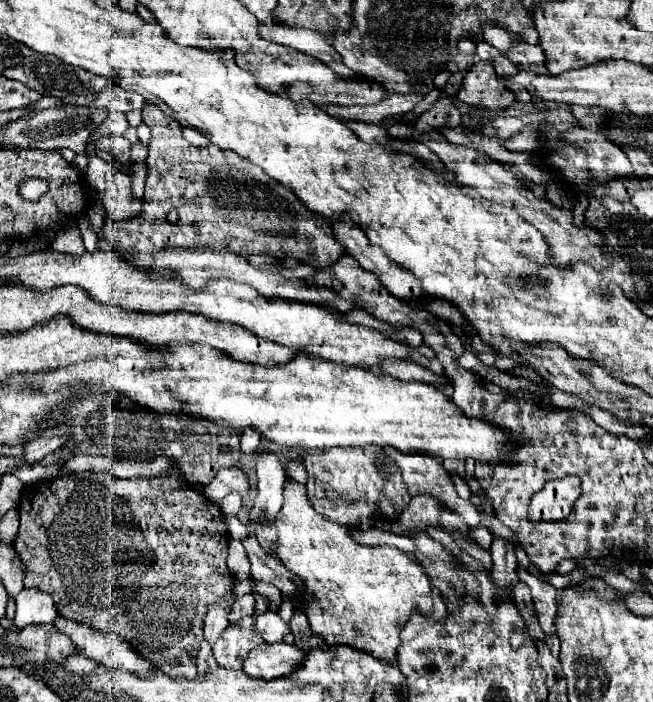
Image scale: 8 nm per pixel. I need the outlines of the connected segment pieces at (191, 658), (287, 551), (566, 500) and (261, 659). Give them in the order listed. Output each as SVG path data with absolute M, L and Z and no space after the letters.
M80 473L80 477L64 475L54 481L42 481L42 483L36 483L32 487L24 489L22 499L20 499L20 531L14 541L14 549L26 563L24 585L48 593L54 599L56 609L62 617L72 619L76 623L86 623L96 631L120 635L134 647L136 653L150 659L150 663L154 663L156 667L166 669L174 677L194 679L196 677L196 653L202 643L202 627L204 627L206 611L212 603L224 599L234 589L234 577L226 565L228 529L224 523L224 513L220 511L220 507L214 501L206 499L202 493L198 493L196 489L192 489L188 485L178 483L178 487L170 487L168 481L148 479L148 487L144 487L144 489L142 487L124 489L126 485L122 485L120 481L116 481L112 477L108 477L108 479L106 477L108 475L94 475L94 473Z
M286 481L284 507L280 509L274 527L278 529L278 539L276 539L278 557L290 571L300 575L306 585L308 607L304 613L310 621L312 633L322 637L328 645L350 645L354 649L368 651L370 655L386 663L396 663L398 635L414 611L434 621L444 621L450 615L440 591L432 587L430 579L416 563L414 555L394 547L366 549L354 543L350 539L350 527L338 525L312 509L312 503L308 501L306 495L306 487L302 483Z
M564 477L546 483L542 491L538 491L532 501L530 501L530 521L540 523L540 521L560 521L564 519L570 511L574 501L580 495L580 481L578 477Z
M262 643L250 651L250 657L244 663L244 671L258 679L278 679L290 675L306 661L308 651L282 643Z

